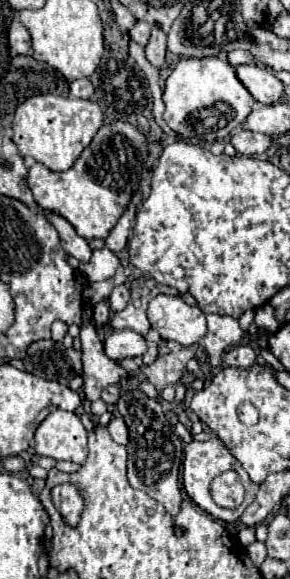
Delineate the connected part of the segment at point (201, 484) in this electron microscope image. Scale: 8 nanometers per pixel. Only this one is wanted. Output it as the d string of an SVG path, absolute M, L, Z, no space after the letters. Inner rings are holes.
M210 438L210 440L206 440L206 442L192 442L192 444L186 444L186 446L184 446L182 484L184 484L184 490L188 492L188 496L192 498L192 502L196 502L202 510L206 510L208 514L212 514L214 518L224 520L224 522L236 522L236 520L240 520L242 512L244 512L244 510L248 508L248 504L254 500L254 490L256 490L256 486L254 486L252 480L248 478L246 470L242 468L242 464L232 456L232 452L230 452L218 438ZM226 470L234 470L234 472L238 472L238 476L242 478L244 488L246 488L246 498L244 498L242 506L236 508L236 510L220 508L220 506L212 500L212 496L210 496L210 482L212 482L212 478L216 478L218 474L222 474L222 472L226 472Z

